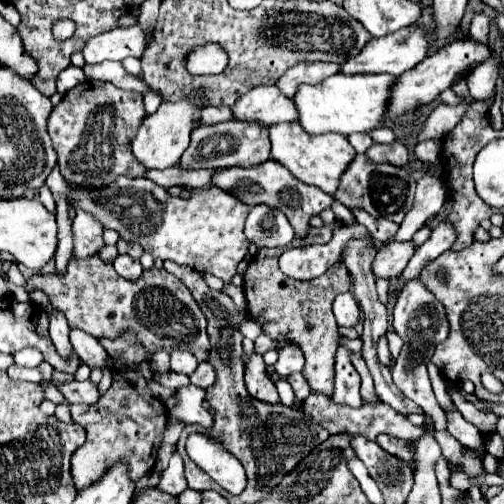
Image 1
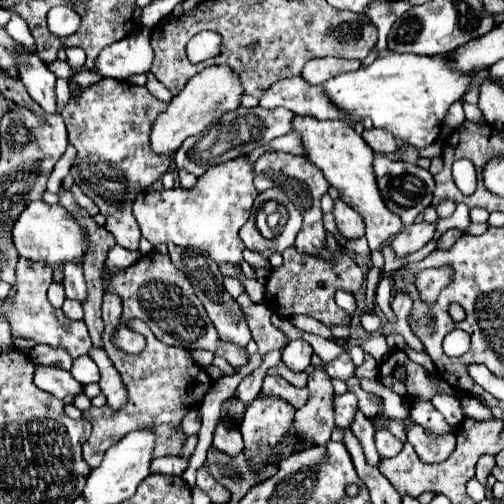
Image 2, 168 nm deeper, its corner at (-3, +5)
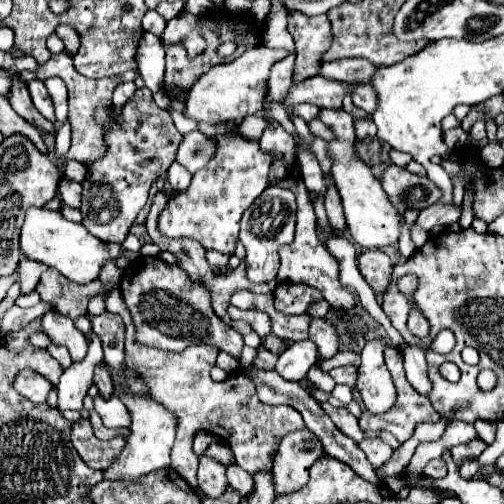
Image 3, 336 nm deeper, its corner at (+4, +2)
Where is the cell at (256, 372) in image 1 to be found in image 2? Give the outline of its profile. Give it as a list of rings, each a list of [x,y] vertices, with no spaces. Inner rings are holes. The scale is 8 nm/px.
[[[257,394],[257,398],[247,406],[247,412],[245,412],[245,418],[239,426],[241,434],[243,434],[243,440],[245,440],[245,452],[247,456],[251,458],[253,466],[255,468],[263,468],[261,470],[261,476],[259,476],[259,482],[269,478],[271,474],[275,474],[277,466],[271,464],[267,466],[267,462],[273,462],[275,456],[273,456],[273,450],[279,442],[279,438],[283,438],[283,434],[287,434],[291,422],[293,422],[293,414],[295,414],[295,408],[287,402],[283,402],[281,398],[275,398],[275,396],[261,396]]]

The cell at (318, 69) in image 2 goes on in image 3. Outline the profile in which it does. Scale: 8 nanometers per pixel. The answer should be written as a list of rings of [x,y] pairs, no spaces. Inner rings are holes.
[[[338,59],[338,61],[330,61],[324,63],[320,67],[320,75],[328,77],[328,79],[336,79],[336,81],[344,81],[344,83],[366,83],[372,79],[372,75],[378,71],[380,67],[370,63],[368,59]]]

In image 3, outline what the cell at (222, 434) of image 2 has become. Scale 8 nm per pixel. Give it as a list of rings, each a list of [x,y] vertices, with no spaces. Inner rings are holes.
[[[228,465],[228,481],[230,481],[230,487],[236,489],[242,497],[252,495],[252,491],[254,491],[252,475],[246,473],[244,469],[240,469],[238,465]]]

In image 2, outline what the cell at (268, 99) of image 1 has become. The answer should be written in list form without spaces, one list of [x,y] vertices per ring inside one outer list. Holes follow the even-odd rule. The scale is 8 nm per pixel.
[[[283,78],[269,86],[259,100],[261,108],[277,108],[283,106],[297,116],[313,116],[317,120],[339,118],[331,106],[327,106],[327,98],[323,98],[323,90],[319,86],[307,86],[303,78]]]

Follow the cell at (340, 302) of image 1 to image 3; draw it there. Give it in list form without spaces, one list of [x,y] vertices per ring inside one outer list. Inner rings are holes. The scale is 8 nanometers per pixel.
[[[320,299],[320,301],[316,301],[316,303],[312,303],[308,307],[306,315],[310,315],[310,317],[324,317],[328,311],[330,311],[330,305],[324,299]]]

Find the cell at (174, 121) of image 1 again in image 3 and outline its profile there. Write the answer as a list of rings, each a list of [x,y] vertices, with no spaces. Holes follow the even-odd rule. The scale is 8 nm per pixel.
[[[266,45],[246,49],[232,63],[216,65],[208,73],[204,73],[194,87],[188,91],[188,101],[184,115],[196,119],[200,123],[220,123],[220,121],[236,121],[248,115],[256,115],[262,109],[270,69],[276,61],[282,61],[288,55],[286,49],[268,49]]]

